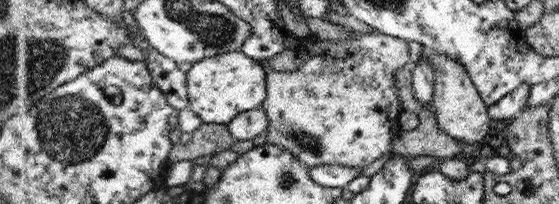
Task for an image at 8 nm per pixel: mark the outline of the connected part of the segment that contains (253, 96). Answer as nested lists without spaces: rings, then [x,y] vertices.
[[[243,50],[201,60],[188,73],[191,108],[207,123],[230,124],[240,113],[263,107],[267,70]]]

